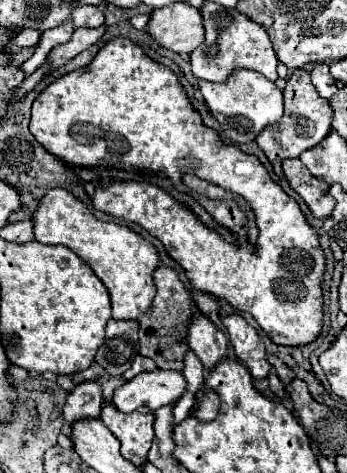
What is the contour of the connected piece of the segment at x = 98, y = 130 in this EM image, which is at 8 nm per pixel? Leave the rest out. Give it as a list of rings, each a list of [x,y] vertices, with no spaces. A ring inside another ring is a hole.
[[[118,36],[106,42],[96,58],[80,70],[64,74],[50,86],[46,86],[32,104],[30,132],[34,138],[50,150],[52,156],[62,158],[62,162],[82,168],[120,168],[130,170],[148,170],[153,173],[165,173],[175,178],[190,172],[198,178],[204,178],[224,190],[240,194],[246,198],[256,214],[256,224],[260,230],[258,246],[254,248],[248,242],[240,246],[232,246],[224,242],[214,230],[206,228],[188,208],[180,206],[172,196],[152,183],[142,180],[116,181],[108,185],[118,188],[98,188],[92,196],[92,204],[96,210],[106,212],[116,218],[124,218],[142,226],[150,236],[158,238],[166,254],[176,260],[192,286],[196,290],[208,292],[216,298],[226,300],[234,308],[248,312],[254,316],[258,326],[270,336],[270,340],[278,346],[300,346],[314,342],[322,330],[322,276],[324,276],[324,252],[318,244],[318,232],[306,222],[300,206],[294,198],[290,198],[272,178],[256,156],[244,154],[240,148],[232,144],[224,144],[220,136],[202,124],[200,114],[192,108],[184,88],[180,86],[176,74],[150,60],[138,44],[132,40]]]

